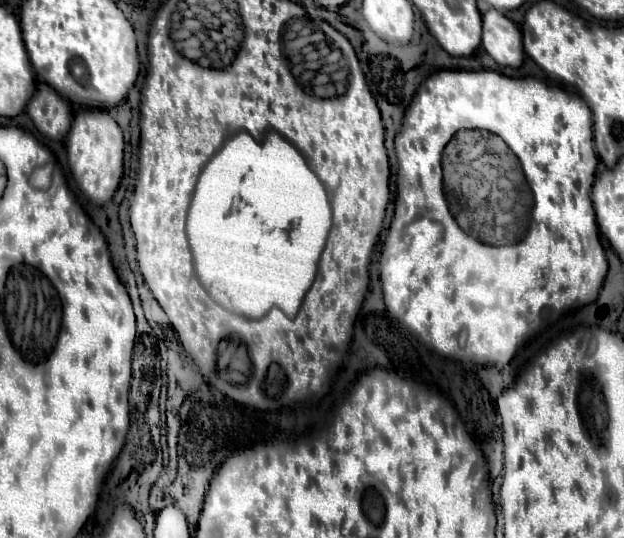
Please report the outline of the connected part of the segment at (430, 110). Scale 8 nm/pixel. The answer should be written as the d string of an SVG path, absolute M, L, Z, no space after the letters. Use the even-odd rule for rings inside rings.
M455 69L429 75L409 103L403 127L395 137L395 153L399 161L395 215L379 259L387 311L420 342L445 357L471 359L483 365L507 365L517 347L529 339L529 313L537 313L535 309L529 309L531 305L563 309L595 301L607 275L607 259L599 241L595 211L589 197L597 167L591 131L591 109L577 91L547 85L535 77L507 77L491 69ZM481 127L499 135L519 157L535 197L533 223L527 235L511 245L491 247L467 235L449 213L443 195L443 147L457 131ZM463 327L467 331L465 347L457 341Z

